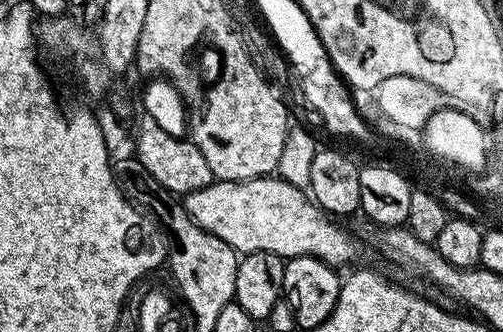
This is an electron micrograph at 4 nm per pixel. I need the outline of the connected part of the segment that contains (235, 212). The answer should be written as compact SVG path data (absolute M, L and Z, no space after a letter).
M278 175L254 177L248 181L212 181L209 187L193 191L182 198L190 217L213 235L235 250L236 254L272 253L284 259L293 257L319 257L325 263L344 267L359 257L359 241L347 229L342 229L338 220L324 213L304 190L293 187L293 183L284 181Z

